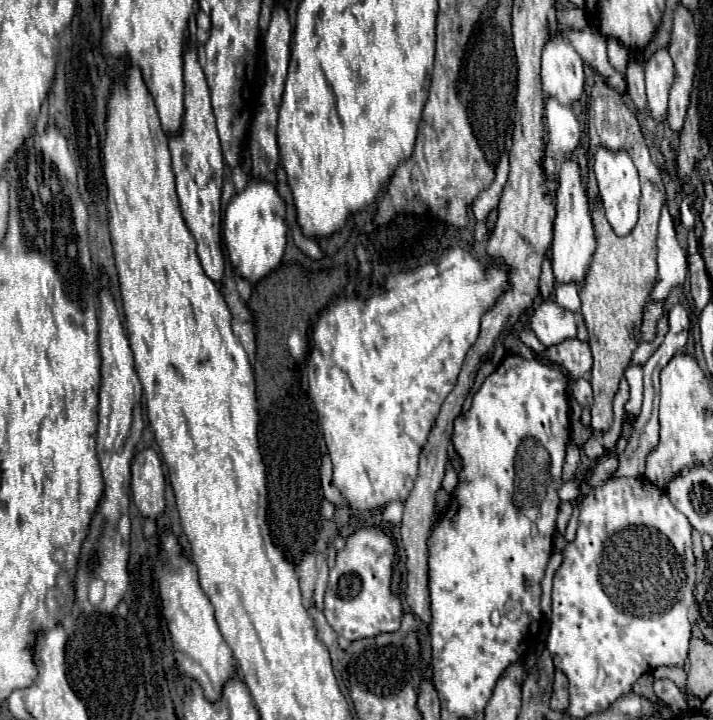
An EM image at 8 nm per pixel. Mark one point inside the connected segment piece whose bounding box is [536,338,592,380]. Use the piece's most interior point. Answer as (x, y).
(574, 355)

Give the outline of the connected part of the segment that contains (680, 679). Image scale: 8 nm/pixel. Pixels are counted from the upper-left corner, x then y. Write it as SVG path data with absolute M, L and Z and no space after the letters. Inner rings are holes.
M660 666L654 670L654 678L668 678L680 690L686 690L686 670L682 666Z

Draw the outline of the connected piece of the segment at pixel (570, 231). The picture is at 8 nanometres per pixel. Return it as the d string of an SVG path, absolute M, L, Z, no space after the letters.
M562 160L560 170L558 170L558 182L560 188L556 192L556 222L554 222L554 242L552 242L552 268L554 268L554 278L558 284L568 284L574 282L582 286L586 278L586 270L590 266L590 258L596 248L596 238L594 238L594 228L592 228L592 218L588 210L588 198L586 190L582 186L580 170L578 164L570 160Z

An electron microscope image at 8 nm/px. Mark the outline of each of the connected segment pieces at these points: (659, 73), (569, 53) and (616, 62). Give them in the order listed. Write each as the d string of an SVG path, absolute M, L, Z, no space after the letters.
M660 48L646 62L648 110L656 122L662 122L666 117L670 82L674 82L674 62L668 48Z
M552 36L550 42L544 46L542 54L542 90L544 96L554 96L558 102L570 106L572 102L580 100L584 92L584 62L580 54L572 48L570 40L564 36Z
M610 38L608 40L608 60L620 74L624 74L626 64L628 64L628 48L624 48L620 42Z

